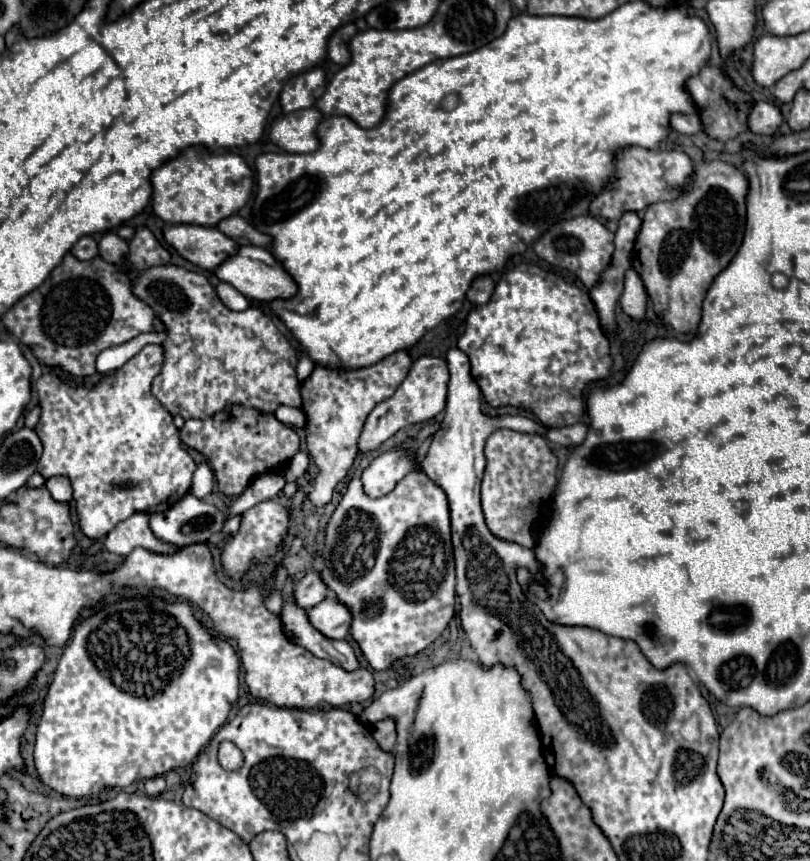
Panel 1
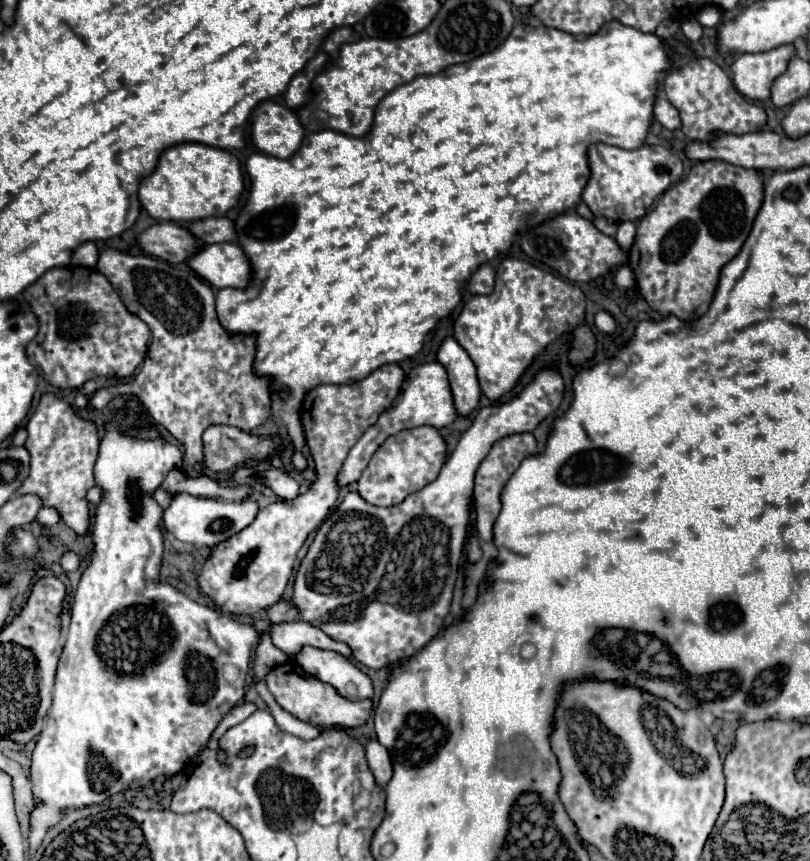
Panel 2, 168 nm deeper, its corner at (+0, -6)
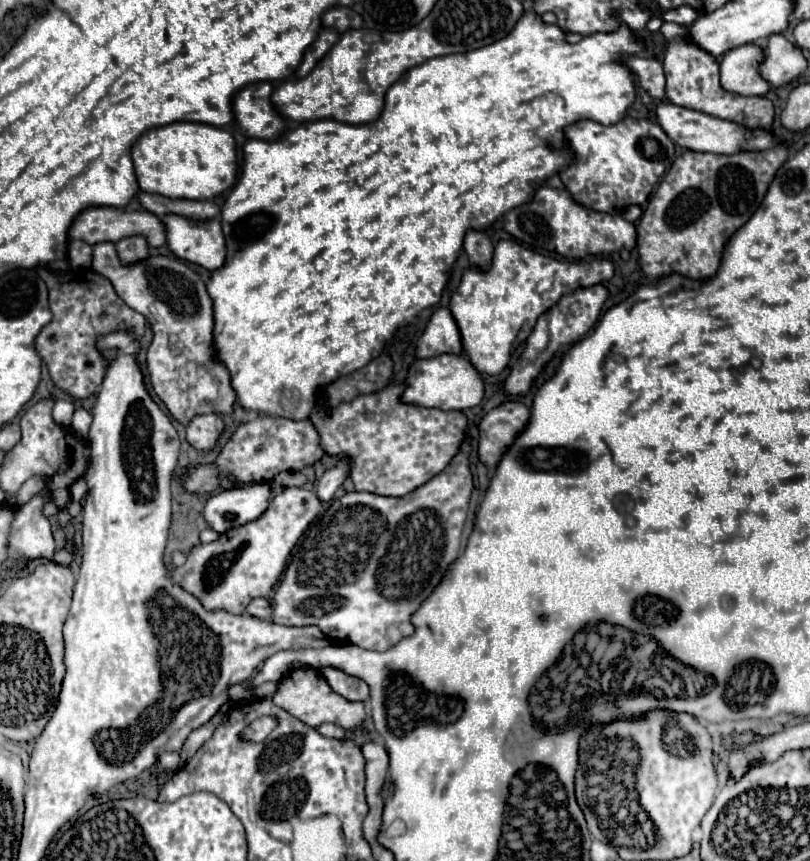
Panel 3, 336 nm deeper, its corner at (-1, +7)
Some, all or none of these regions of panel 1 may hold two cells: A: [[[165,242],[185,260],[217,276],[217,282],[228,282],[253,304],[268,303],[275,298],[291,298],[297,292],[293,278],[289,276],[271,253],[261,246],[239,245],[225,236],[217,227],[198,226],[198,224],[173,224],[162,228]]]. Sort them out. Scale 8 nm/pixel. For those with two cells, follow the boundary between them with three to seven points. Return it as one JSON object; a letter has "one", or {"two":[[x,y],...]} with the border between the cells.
{"A":{"two":[[239,245],[226,258],[212,273]]}}

